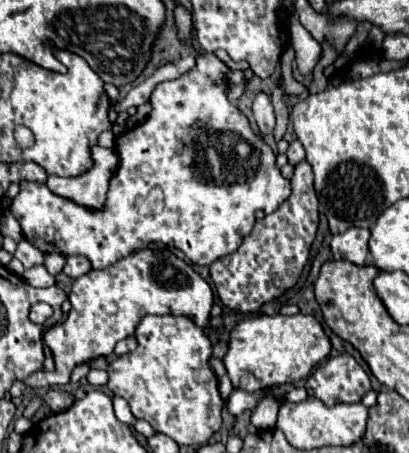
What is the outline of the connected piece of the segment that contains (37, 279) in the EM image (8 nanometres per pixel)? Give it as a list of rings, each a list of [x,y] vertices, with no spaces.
[[[36,265],[24,271],[24,281],[32,283],[32,287],[50,287],[54,285],[54,275],[48,273],[46,265]]]

